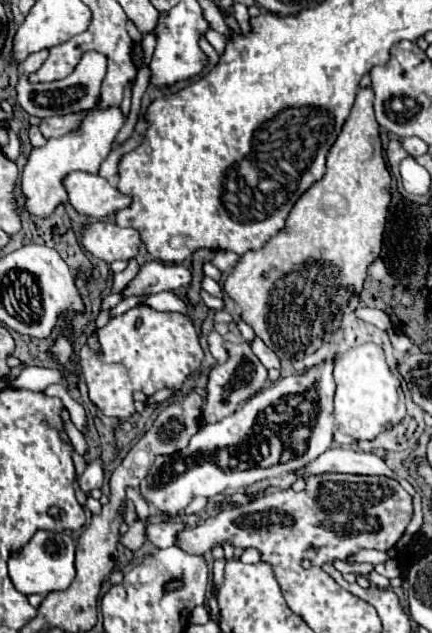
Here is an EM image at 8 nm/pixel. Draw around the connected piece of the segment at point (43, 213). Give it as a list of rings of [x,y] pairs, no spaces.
[[[116,107],[106,109],[106,111],[92,109],[88,113],[86,121],[82,121],[80,133],[74,131],[74,133],[68,133],[66,137],[60,137],[60,139],[48,139],[48,143],[44,147],[32,149],[28,163],[22,169],[22,177],[20,177],[20,189],[24,195],[24,209],[38,219],[50,217],[58,205],[68,201],[66,191],[62,189],[62,177],[66,177],[70,171],[98,173],[98,167],[108,157],[112,143],[114,143],[122,125],[124,125],[124,115],[120,109],[116,109]]]

